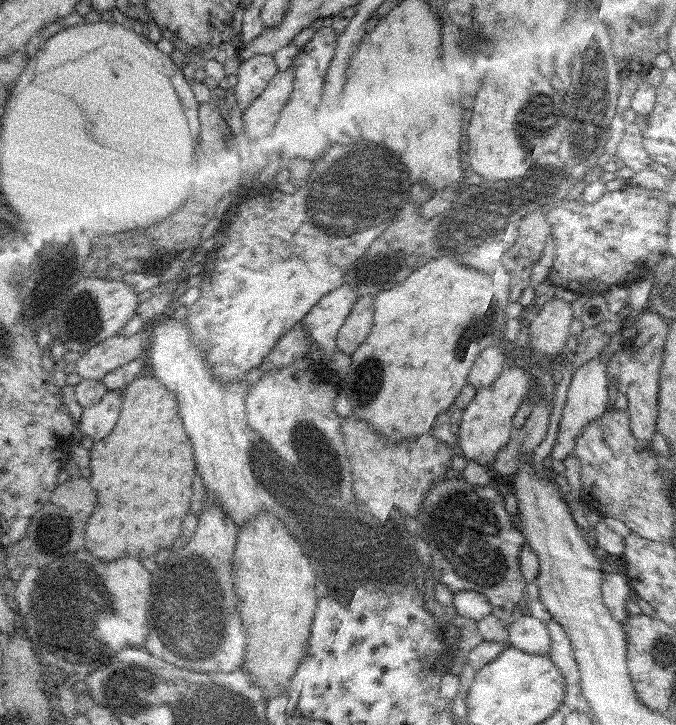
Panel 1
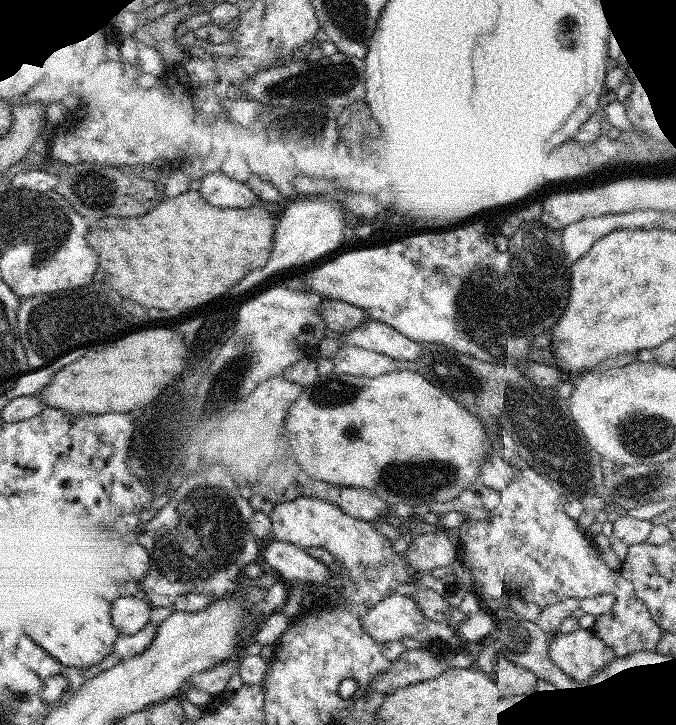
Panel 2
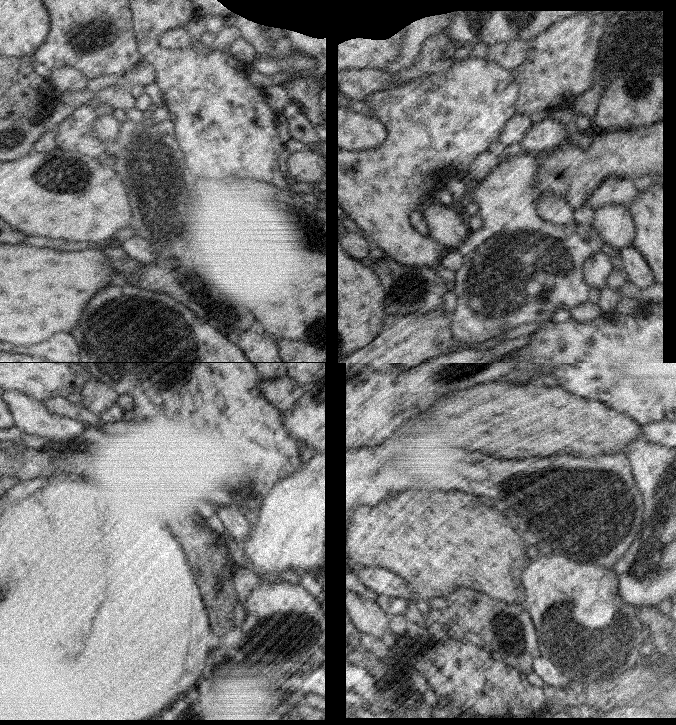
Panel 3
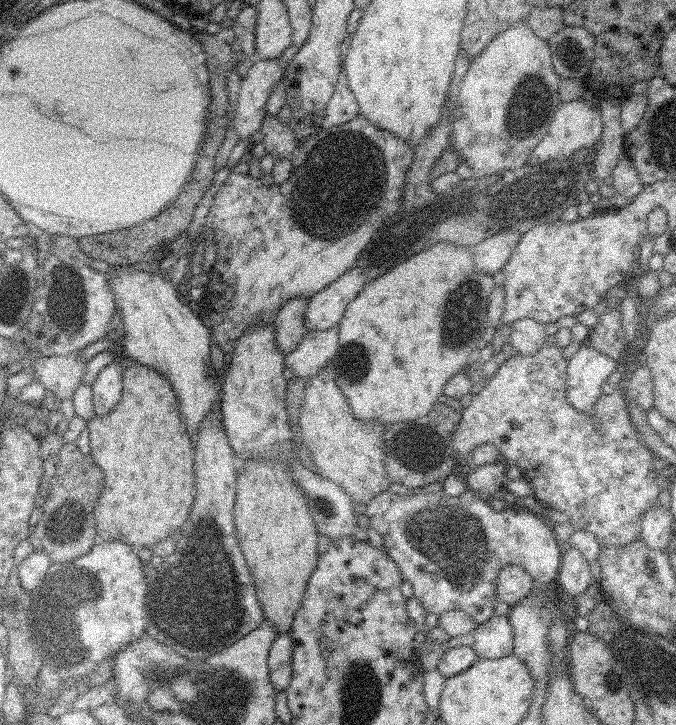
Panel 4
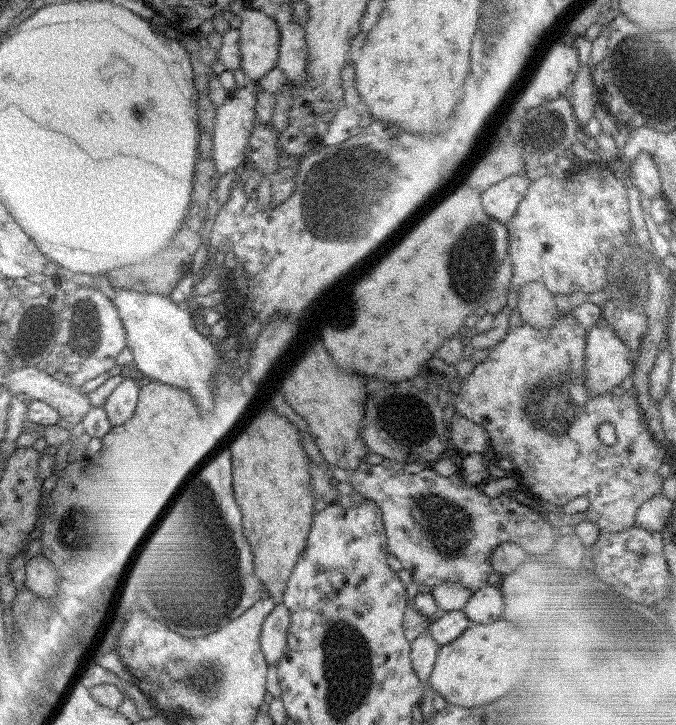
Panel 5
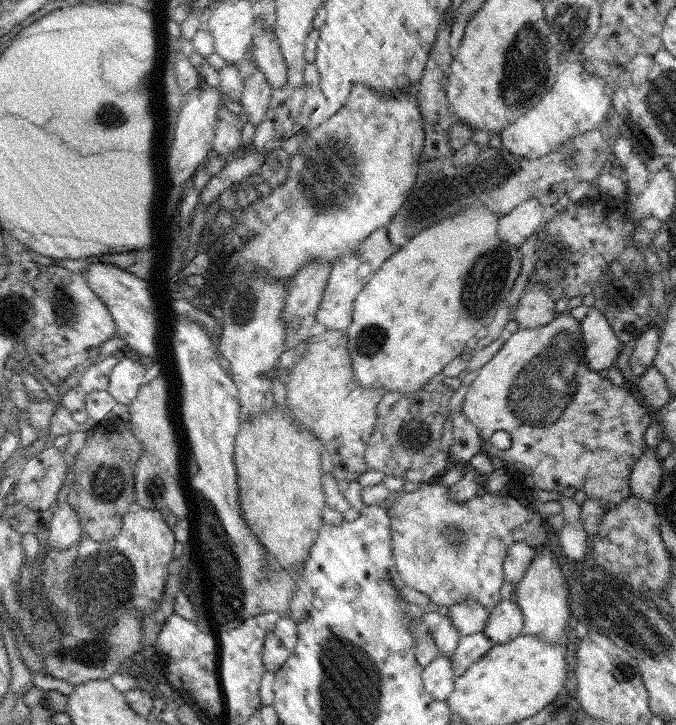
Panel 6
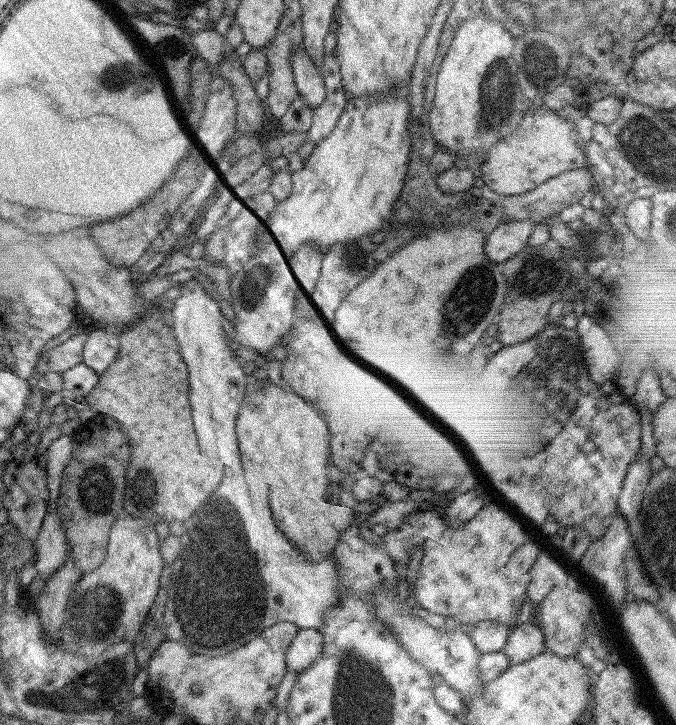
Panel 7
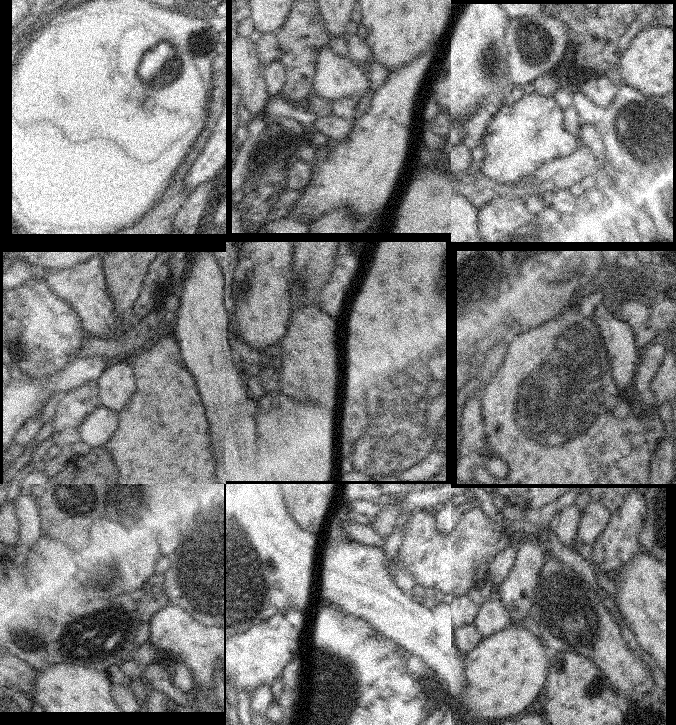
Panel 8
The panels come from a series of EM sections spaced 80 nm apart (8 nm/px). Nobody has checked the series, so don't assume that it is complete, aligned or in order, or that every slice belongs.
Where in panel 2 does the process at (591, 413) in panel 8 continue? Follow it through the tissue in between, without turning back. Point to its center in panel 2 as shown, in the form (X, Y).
(328, 643)

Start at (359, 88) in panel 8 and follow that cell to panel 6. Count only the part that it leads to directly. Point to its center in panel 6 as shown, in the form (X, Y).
(267, 55)

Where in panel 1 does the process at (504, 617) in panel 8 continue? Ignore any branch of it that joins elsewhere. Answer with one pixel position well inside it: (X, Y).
(530, 636)

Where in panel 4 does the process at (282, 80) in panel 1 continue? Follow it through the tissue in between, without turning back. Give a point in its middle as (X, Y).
(266, 75)

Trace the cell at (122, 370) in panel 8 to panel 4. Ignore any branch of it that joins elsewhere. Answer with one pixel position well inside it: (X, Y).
(108, 388)

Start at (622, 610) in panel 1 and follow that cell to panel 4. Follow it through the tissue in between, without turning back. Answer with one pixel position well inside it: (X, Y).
(574, 572)

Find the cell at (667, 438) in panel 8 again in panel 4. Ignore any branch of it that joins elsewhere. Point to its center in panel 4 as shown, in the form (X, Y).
(657, 528)

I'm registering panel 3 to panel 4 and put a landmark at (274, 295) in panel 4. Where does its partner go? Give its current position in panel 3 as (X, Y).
(244, 405)

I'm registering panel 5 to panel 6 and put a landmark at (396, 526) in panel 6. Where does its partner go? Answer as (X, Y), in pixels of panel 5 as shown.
(386, 509)

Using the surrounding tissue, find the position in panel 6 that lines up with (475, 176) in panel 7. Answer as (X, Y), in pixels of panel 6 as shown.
(497, 142)

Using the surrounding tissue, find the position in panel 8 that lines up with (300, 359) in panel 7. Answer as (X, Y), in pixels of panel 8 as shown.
(308, 370)

